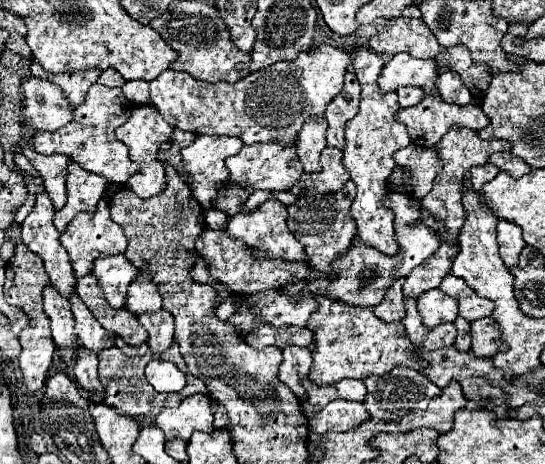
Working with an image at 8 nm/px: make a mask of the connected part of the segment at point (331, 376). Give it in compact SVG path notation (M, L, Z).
M314 295L314 299L318 303L318 311L314 311L310 317L310 329L314 331L314 341L318 343L318 347L312 353L314 363L310 369L310 379L314 379L314 383L336 383L338 379L344 379L344 377L364 379L366 375L384 375L396 365L414 367L418 371L422 369L414 357L414 351L416 351L414 345L404 337L402 323L398 323L398 321L384 323L374 315L374 311L370 307L352 307L348 303L334 301L324 295Z

